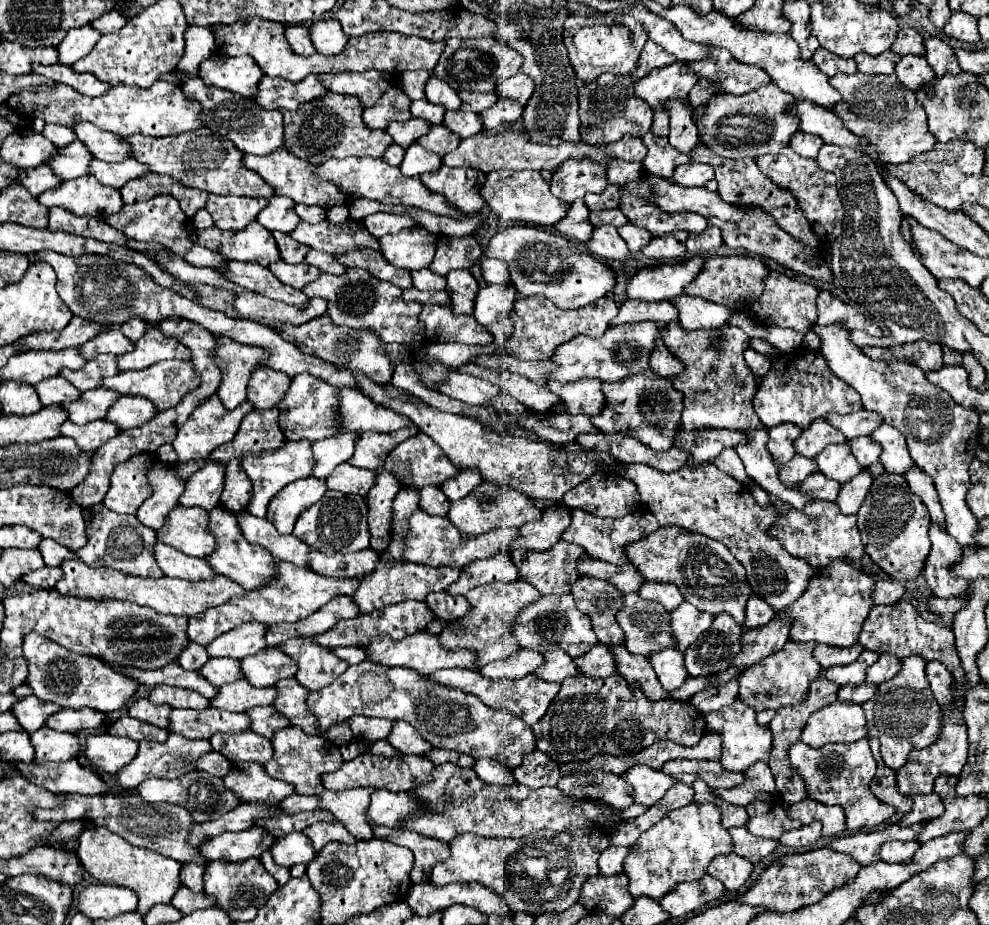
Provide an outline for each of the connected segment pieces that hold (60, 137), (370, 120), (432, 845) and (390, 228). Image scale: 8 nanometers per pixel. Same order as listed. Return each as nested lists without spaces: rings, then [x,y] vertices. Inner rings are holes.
[[[46,124],[44,132],[42,132],[56,148],[66,148],[68,144],[72,144],[76,140],[76,134],[72,132],[72,128],[68,126],[56,126],[56,124]]]
[[[392,86],[374,106],[364,110],[362,120],[372,130],[384,130],[394,120],[410,120],[410,104],[412,100],[400,88]]]
[[[374,828],[374,838],[388,840],[398,846],[406,846],[414,854],[414,866],[410,872],[412,884],[426,884],[428,874],[438,862],[448,858],[448,844],[440,844],[438,840],[428,840],[416,832],[404,832],[400,828]]]
[[[378,212],[378,214],[366,216],[364,226],[372,236],[380,238],[384,234],[394,234],[394,232],[400,232],[400,230],[404,230],[408,226],[416,226],[416,222],[412,218],[408,218],[408,216],[396,216],[396,214]]]

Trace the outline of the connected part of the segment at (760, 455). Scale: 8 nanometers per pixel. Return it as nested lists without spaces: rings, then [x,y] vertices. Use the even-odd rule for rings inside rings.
[[[744,430],[748,442],[736,446],[736,452],[748,472],[748,476],[760,484],[770,496],[774,496],[776,500],[792,506],[792,508],[802,508],[808,500],[808,496],[800,494],[798,486],[796,488],[784,488],[784,484],[780,484],[778,480],[778,466],[772,462],[770,452],[766,450],[766,442],[768,442],[768,432],[766,430]]]

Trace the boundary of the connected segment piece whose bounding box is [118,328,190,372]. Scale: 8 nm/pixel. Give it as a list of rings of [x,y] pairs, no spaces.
[[[148,328],[146,334],[134,342],[134,350],[118,358],[118,370],[144,370],[162,360],[188,360],[190,352],[178,340],[164,336],[158,328]]]

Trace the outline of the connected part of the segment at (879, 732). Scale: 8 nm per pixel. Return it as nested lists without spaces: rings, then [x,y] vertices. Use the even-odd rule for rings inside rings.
[[[920,656],[902,658],[902,668],[894,680],[896,680],[894,688],[884,688],[888,696],[874,696],[862,704],[862,710],[866,714],[868,738],[880,740],[882,760],[892,770],[900,768],[906,762],[906,756],[910,750],[914,748],[920,750],[936,742],[940,728],[942,728],[940,724],[942,710],[928,688],[928,680],[924,674],[924,658]],[[906,682],[910,682],[910,688],[906,686]]]

